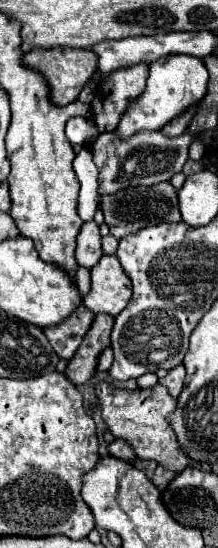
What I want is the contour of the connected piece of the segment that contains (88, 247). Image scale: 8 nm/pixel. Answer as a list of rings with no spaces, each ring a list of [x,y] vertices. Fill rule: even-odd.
[[[88,221],[82,225],[80,235],[78,235],[78,249],[76,249],[76,259],[78,265],[92,269],[100,257],[102,257],[102,243],[100,243],[100,229],[94,221]]]

